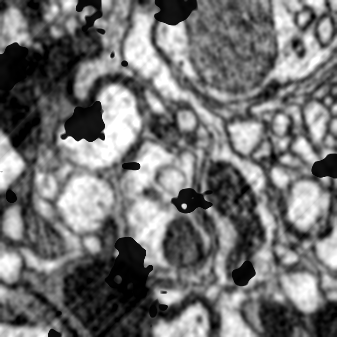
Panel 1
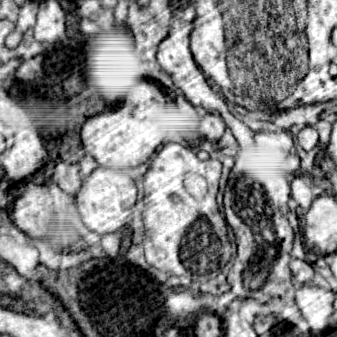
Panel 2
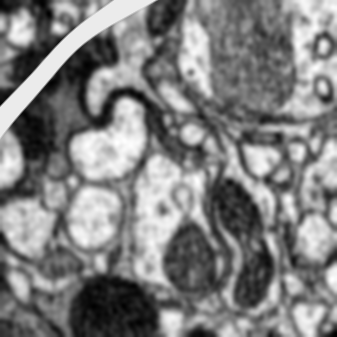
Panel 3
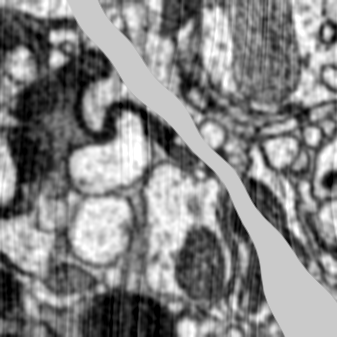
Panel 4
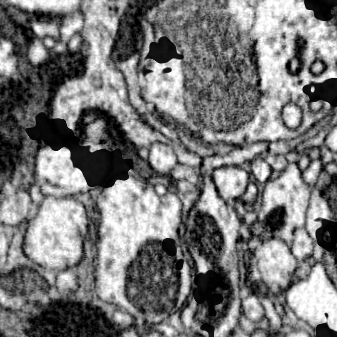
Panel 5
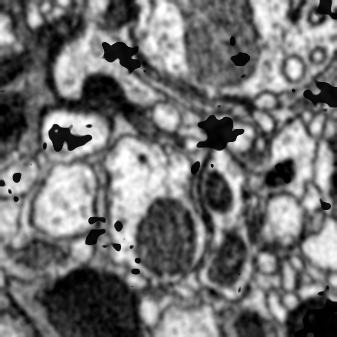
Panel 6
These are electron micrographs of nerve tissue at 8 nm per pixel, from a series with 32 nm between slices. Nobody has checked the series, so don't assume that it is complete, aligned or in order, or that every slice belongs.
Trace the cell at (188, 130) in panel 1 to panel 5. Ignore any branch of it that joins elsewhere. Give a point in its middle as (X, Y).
(162, 158)

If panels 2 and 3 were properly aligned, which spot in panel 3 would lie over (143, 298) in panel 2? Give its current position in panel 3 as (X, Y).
(131, 310)

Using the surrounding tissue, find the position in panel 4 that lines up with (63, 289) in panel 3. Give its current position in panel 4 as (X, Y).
(72, 302)

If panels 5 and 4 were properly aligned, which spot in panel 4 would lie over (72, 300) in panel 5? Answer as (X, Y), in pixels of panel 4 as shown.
(122, 296)

